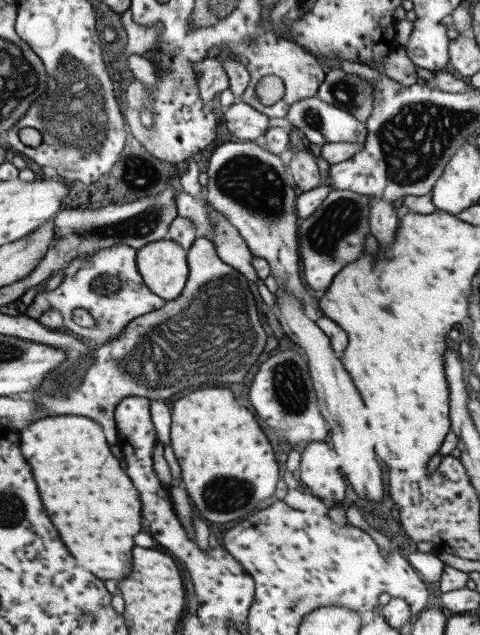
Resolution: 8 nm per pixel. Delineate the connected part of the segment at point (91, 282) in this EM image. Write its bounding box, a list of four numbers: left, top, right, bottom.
[27,245,166,345]

